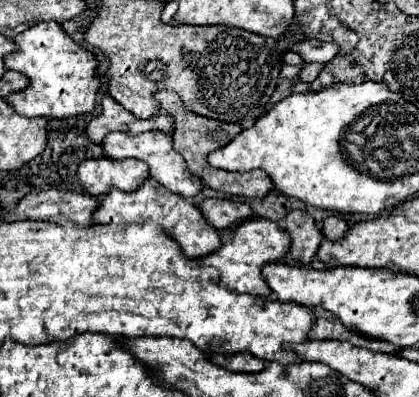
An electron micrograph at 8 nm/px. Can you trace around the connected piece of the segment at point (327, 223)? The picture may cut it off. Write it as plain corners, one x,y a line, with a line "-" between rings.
336,215
326,217
326,219
322,221
322,225
320,225
320,227
322,227
324,239
330,239
330,241
340,239
340,237
346,233
346,229
348,229
346,221
344,221
344,219
340,219
340,217
336,217

